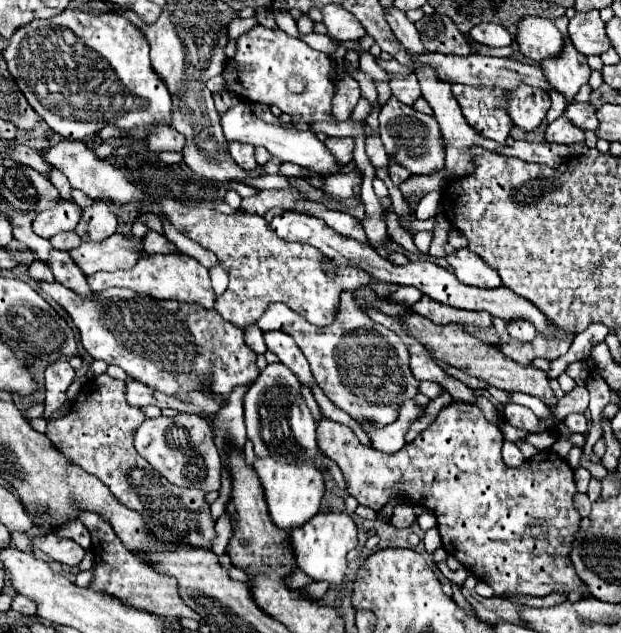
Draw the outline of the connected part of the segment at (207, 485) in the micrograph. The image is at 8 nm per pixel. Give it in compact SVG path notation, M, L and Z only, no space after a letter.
M179 413L175 417L145 419L135 431L135 449L173 485L195 487L203 491L219 491L221 487L221 459L213 443L209 421L201 415Z

